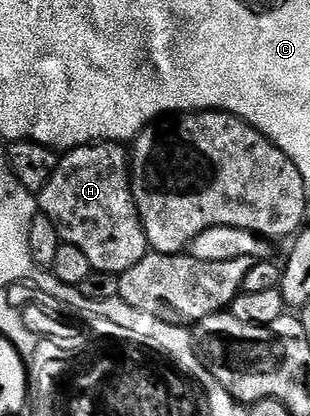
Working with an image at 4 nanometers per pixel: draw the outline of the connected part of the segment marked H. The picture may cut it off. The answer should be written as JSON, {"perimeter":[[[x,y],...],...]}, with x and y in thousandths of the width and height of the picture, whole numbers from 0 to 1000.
{"perimeter":[[[310,341],[206,363],[171,428],[119,466],[119,500],[184,543],[194,579],[248,591],[310,654],[394,659],[481,611],[423,464],[416,365],[394,344]]]}

